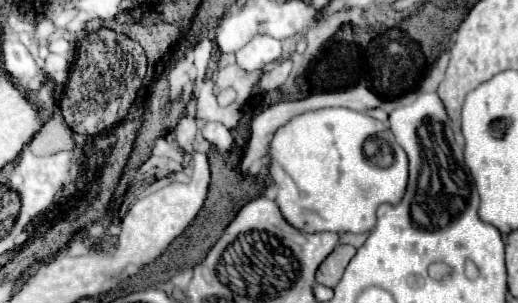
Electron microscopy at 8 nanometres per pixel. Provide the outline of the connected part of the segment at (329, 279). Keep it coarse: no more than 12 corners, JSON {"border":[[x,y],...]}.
{"border":[[338,247],[316,271],[320,285],[334,287],[356,249]]}

